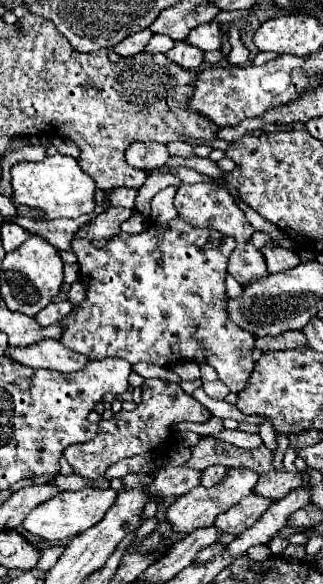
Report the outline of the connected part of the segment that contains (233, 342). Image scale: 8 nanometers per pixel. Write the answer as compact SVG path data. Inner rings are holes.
M179 216L169 224L149 224L141 234L119 232L103 248L95 248L89 240L75 238L73 252L77 254L79 278L87 286L87 298L59 322L63 326L61 344L85 354L89 360L113 356L129 364L149 362L155 366L173 366L179 360L209 364L221 382L237 394L245 388L255 366L251 358L255 338L235 326L225 312L225 274L227 258L233 248L235 238L215 230L195 228Z

